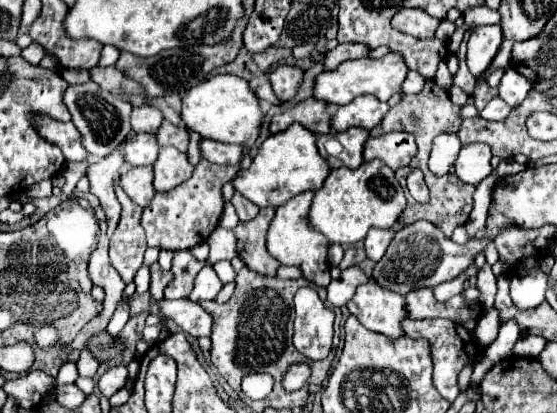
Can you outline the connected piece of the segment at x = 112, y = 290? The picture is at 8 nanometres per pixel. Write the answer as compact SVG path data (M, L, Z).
M99 221L100 233L98 240L98 247L92 251L90 255L90 261L88 261L88 273L90 273L90 279L94 283L98 283L104 291L106 291L106 299L104 299L104 309L102 313L92 319L84 329L82 333L74 339L74 345L78 345L80 349L84 349L86 341L90 339L90 335L106 329L114 309L116 309L116 303L122 299L122 293L124 293L124 287L126 283L122 283L120 275L114 271L112 263L108 261L108 243L109 237L107 235L107 223L106 221Z

